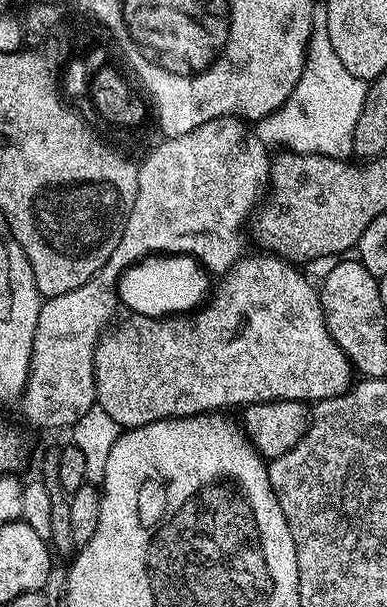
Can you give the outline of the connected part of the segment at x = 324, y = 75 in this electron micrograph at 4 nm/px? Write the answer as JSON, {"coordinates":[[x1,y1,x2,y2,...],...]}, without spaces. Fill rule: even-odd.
{"coordinates":[[323,23,317,24,308,40,302,75,294,91,290,91,290,99,286,99,278,111,255,122,258,139,262,139,264,145,280,145,276,147,293,153,347,158,352,153,354,129,358,127,358,115,362,115,367,90,366,82,350,75,342,59,338,59,330,44,330,31]]}

